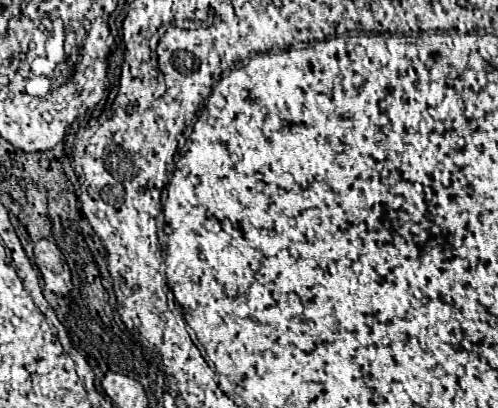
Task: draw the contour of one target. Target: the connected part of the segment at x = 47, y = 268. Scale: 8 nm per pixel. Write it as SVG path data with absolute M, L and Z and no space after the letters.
M38 240L36 242L36 266L42 274L44 286L52 290L58 296L66 296L72 290L70 280L70 268L58 250L58 246L50 240Z

